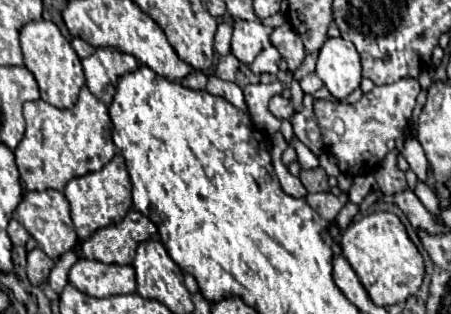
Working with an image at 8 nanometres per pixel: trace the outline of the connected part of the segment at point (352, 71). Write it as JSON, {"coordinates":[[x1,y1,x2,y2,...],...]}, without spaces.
{"coordinates":[[342,37,328,39,316,61,316,75,334,97,348,97,362,81,362,63,354,45]]}

